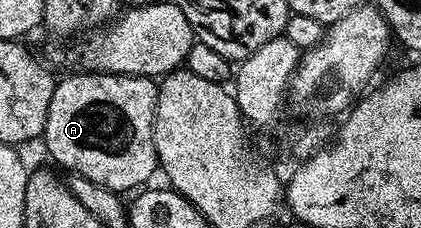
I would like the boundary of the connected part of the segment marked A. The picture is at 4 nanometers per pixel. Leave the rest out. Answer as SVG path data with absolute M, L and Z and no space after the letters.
M72 72L69 78L61 77L54 88L54 96L50 96L42 142L48 145L53 160L72 170L68 172L73 175L115 192L135 191L158 170L152 131L156 119L156 87L153 79L141 78L138 74Z

